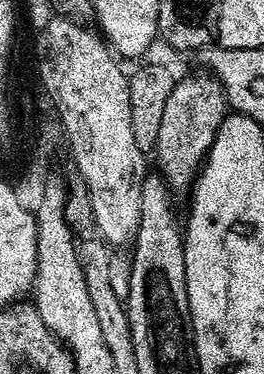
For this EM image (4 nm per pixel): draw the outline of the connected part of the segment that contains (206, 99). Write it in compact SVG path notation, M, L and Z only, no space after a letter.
M212 73L186 75L174 84L168 93L168 102L160 120L160 133L156 137L153 154L158 155L158 167L171 192L189 192L206 161L206 154L216 141L216 133L228 114L226 94L222 83Z

